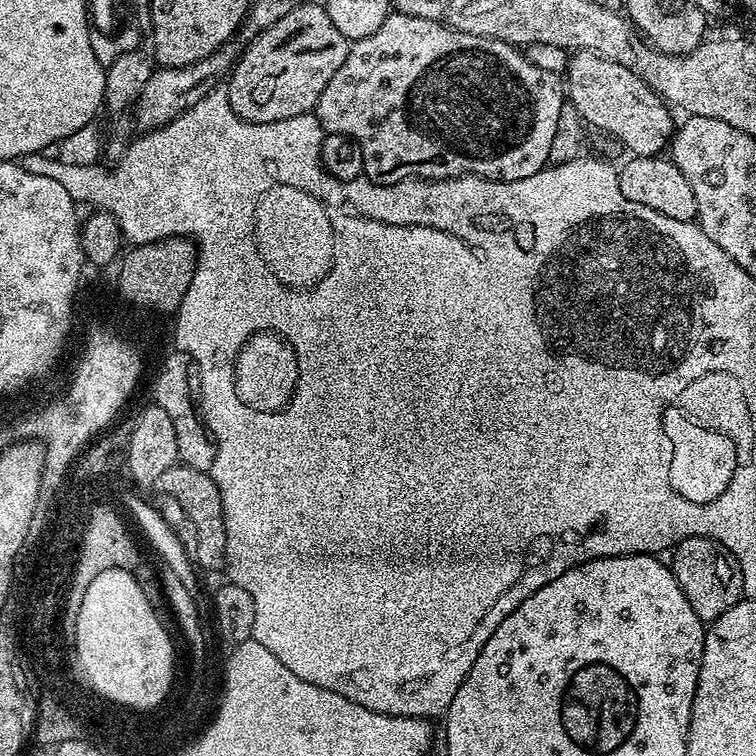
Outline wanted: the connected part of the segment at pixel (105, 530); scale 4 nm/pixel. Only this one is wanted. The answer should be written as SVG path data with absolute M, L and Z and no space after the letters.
M113 505L105 506L99 506L90 513L88 523L85 524L81 535L73 569L62 600L58 632L61 639L63 636L68 644L75 641L78 610L81 609L83 595L86 594L86 589L94 578L98 574L102 574L103 570L126 569L131 571L138 568L142 562L137 542L131 542L128 540L129 536L126 536L127 532L131 530L127 521L125 523L122 520L121 516L112 508Z

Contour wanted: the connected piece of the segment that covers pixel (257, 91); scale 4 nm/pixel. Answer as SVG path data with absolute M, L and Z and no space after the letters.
M301 2L274 26L247 41L227 77L228 101L240 120L250 124L282 122L286 118L307 116L322 98L322 90L346 62L350 42L330 22L323 3Z

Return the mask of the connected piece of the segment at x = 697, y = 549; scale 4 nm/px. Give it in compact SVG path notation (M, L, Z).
M691 536L686 538L681 544L671 549L670 567L682 594L686 594L686 602L690 602L690 607L694 609L694 614L705 622L717 620L730 606L734 606L744 596L744 587L742 586L742 570L736 560L736 556L730 550L726 550L717 540L711 540L705 536Z

